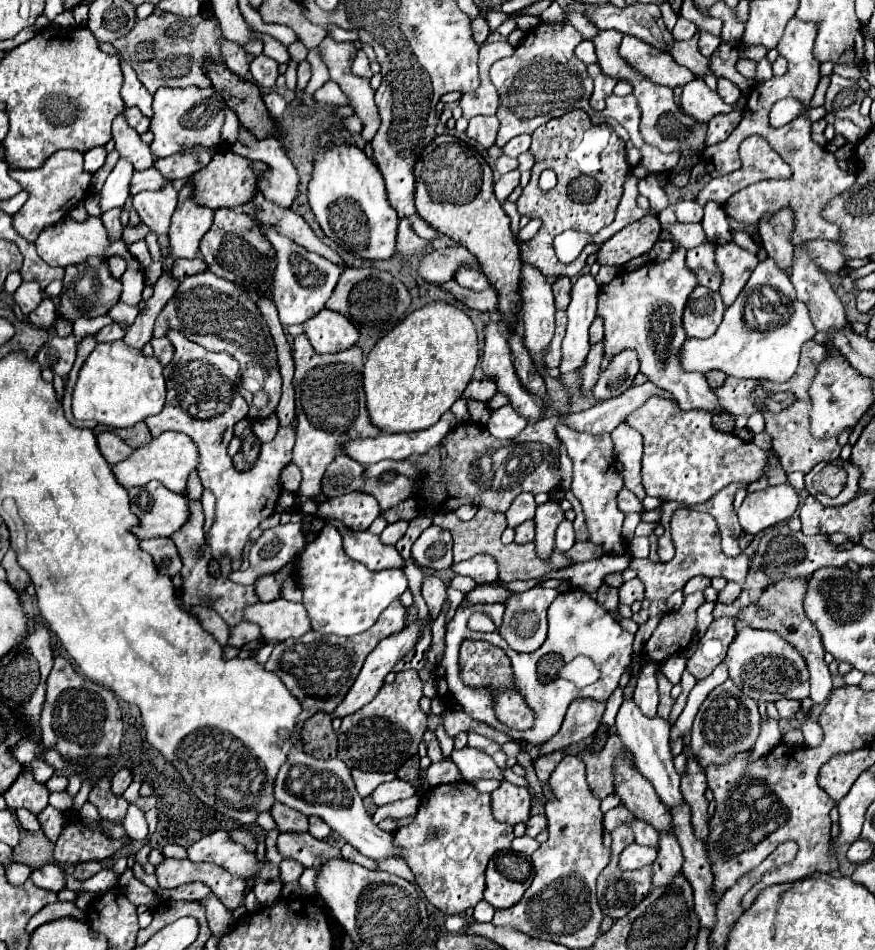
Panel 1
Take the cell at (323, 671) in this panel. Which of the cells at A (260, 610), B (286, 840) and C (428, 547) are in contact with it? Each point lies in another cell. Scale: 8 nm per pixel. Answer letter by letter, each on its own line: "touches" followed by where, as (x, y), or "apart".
A: touches (294, 637)
B: apart
C: apart

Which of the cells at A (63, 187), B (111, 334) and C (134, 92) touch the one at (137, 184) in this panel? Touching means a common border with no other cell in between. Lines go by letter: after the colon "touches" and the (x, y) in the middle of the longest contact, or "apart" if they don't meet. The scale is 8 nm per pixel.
A: apart
B: apart
C: apart

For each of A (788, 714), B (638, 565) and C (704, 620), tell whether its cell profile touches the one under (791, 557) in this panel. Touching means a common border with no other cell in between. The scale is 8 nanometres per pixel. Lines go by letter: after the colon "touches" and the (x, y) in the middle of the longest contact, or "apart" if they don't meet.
A: apart
B: touches (748, 571)
C: touches (713, 610)

